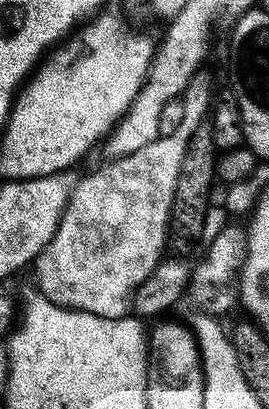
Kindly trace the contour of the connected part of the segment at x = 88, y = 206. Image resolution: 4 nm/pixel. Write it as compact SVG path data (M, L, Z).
M195 74L184 90L184 115L182 124L178 124L175 132L170 132L170 136L156 138L146 144L146 148L138 148L138 152L105 161L105 166L98 167L77 186L75 183L71 187L68 203L52 242L46 244L34 263L35 285L50 301L105 320L123 319L133 309L133 294L165 257L164 245L168 242L168 234L170 235L172 205L182 172L182 156L186 156L186 144L190 144L190 136L194 136L196 129L209 117L210 107L214 102L212 82L206 74Z

